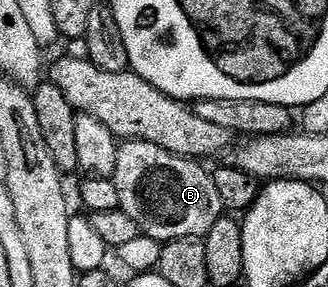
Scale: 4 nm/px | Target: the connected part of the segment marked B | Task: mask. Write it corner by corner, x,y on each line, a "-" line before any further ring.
124,140
120,143
119,153
117,154
117,170
113,177
117,186
117,194
119,195
119,207
125,214
129,214
129,218
133,220
139,227
140,233
154,240
166,242
168,240
198,240
209,234
209,230
213,230
213,222
217,222
225,215
225,209
221,202
221,194
217,194
217,186
213,186
213,178
208,169
203,169
204,165
198,160
192,160
185,156
174,156
171,152
161,150
161,146
153,146
153,142
145,142
144,140

